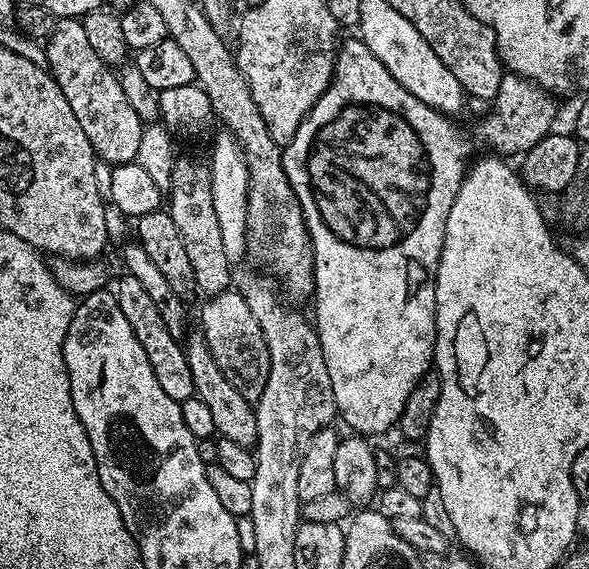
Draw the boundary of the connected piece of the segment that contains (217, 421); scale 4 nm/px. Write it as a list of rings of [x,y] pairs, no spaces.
[[[192,330],[186,336],[183,352],[185,361],[189,361],[189,373],[193,377],[195,395],[201,401],[205,401],[209,414],[213,416],[215,435],[219,439],[228,439],[242,447],[254,448],[257,441],[257,417],[253,403],[238,392],[238,389],[231,384],[230,378],[222,371],[221,366],[217,365],[201,330]]]

